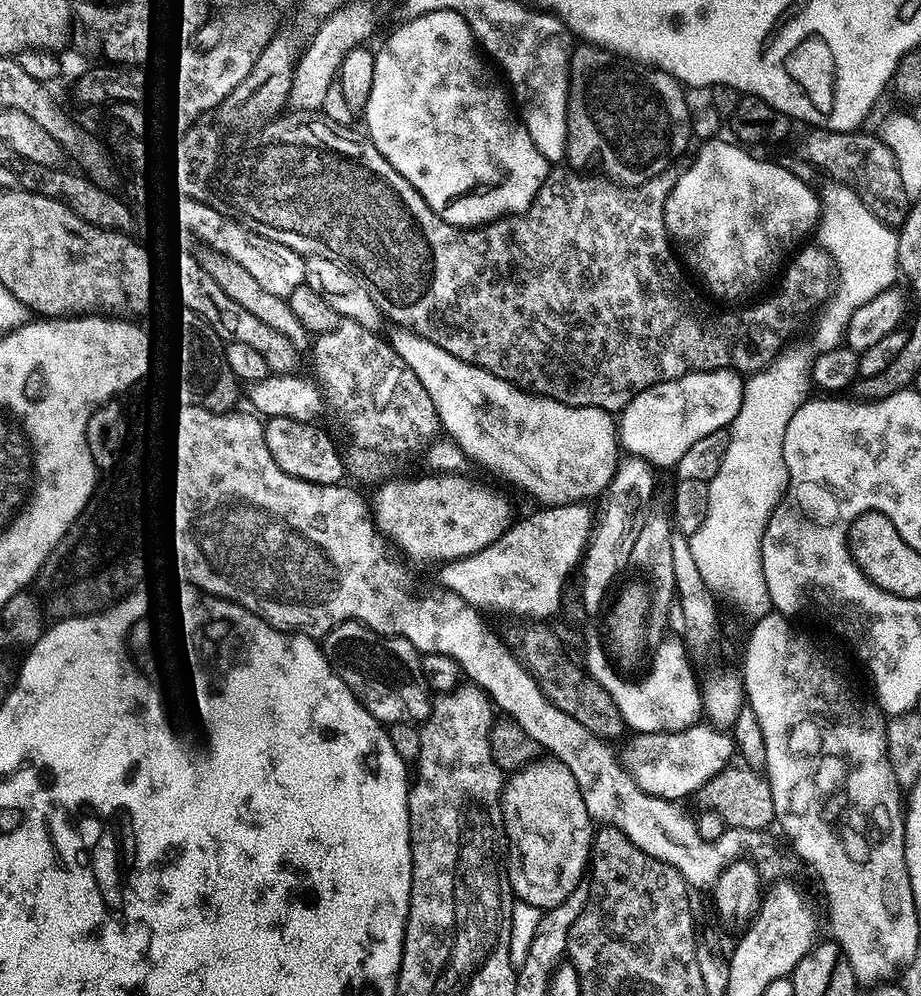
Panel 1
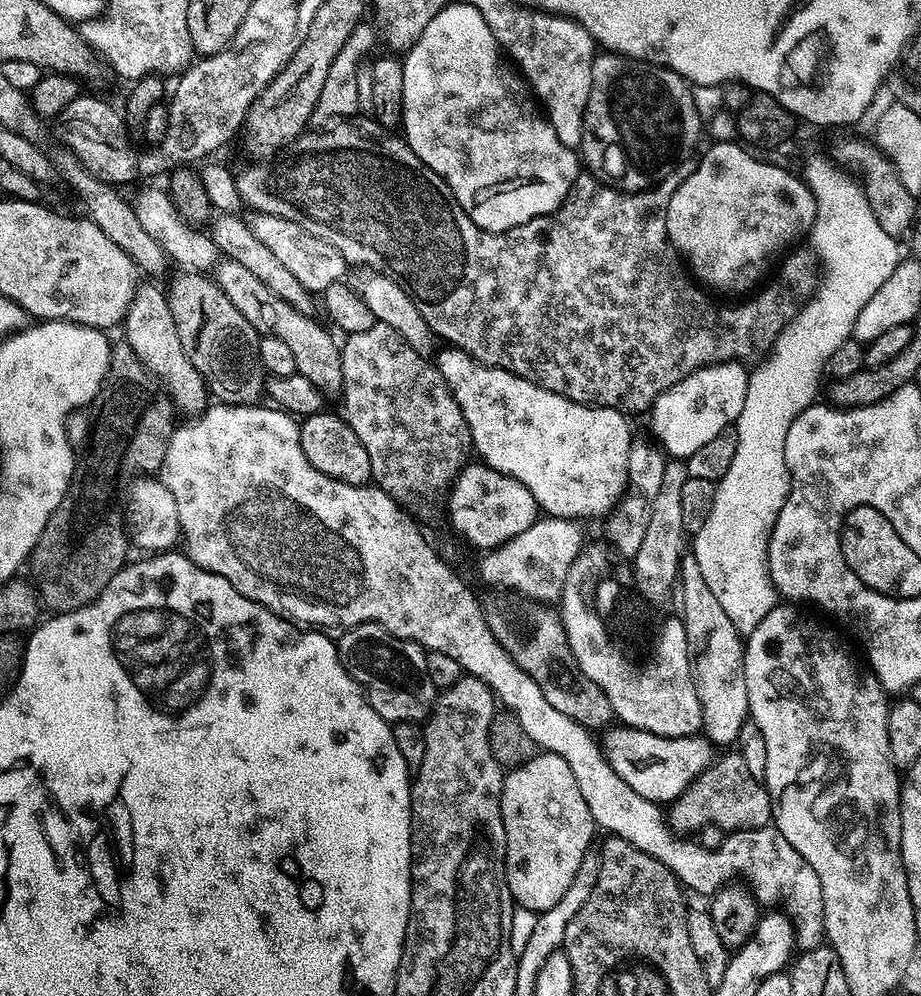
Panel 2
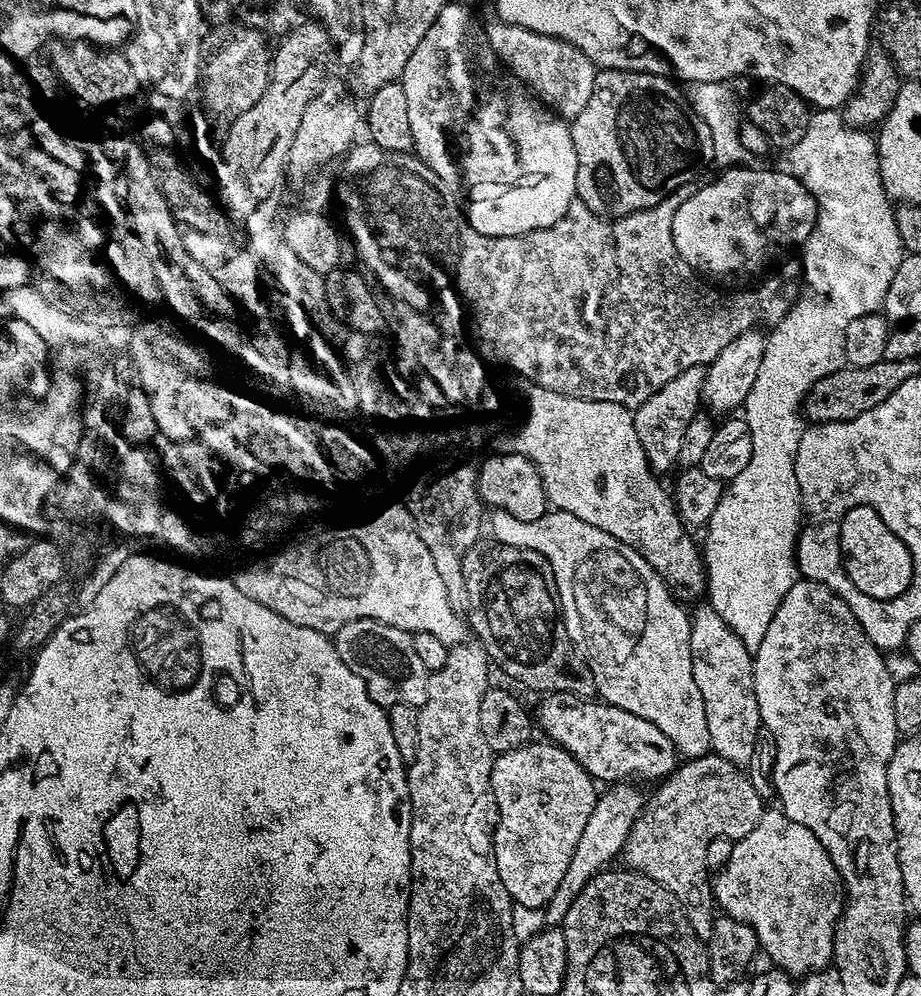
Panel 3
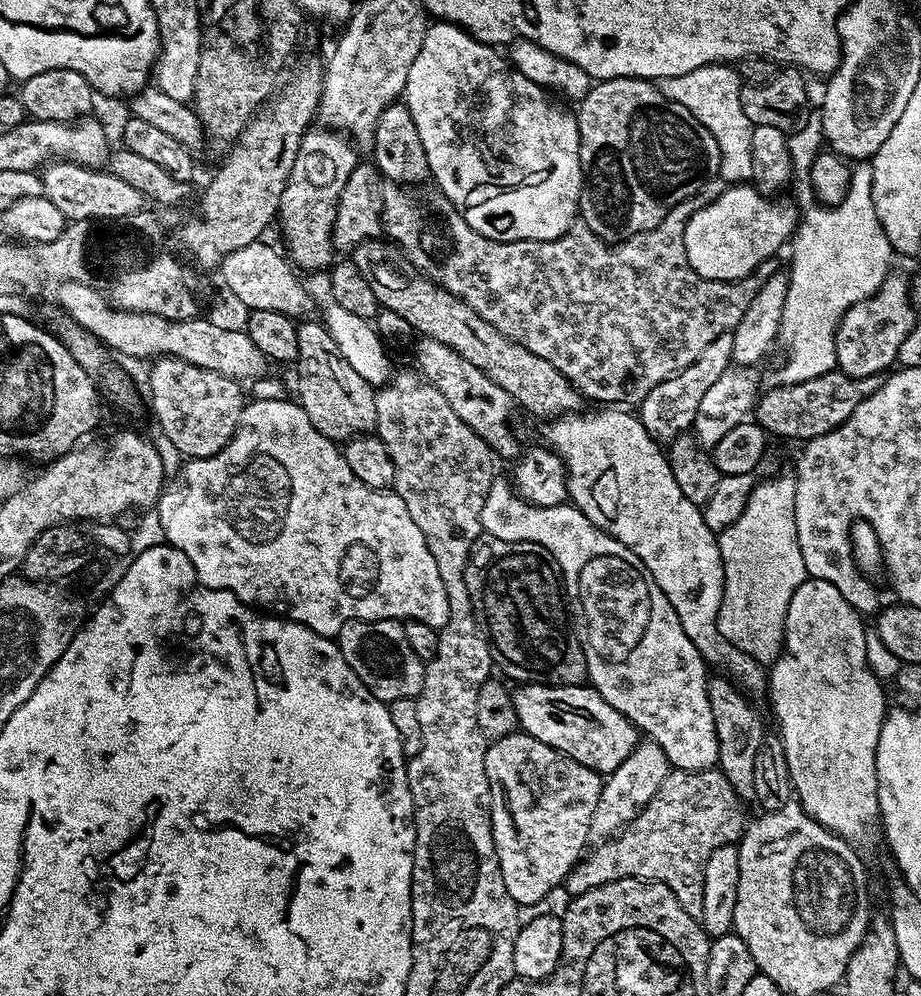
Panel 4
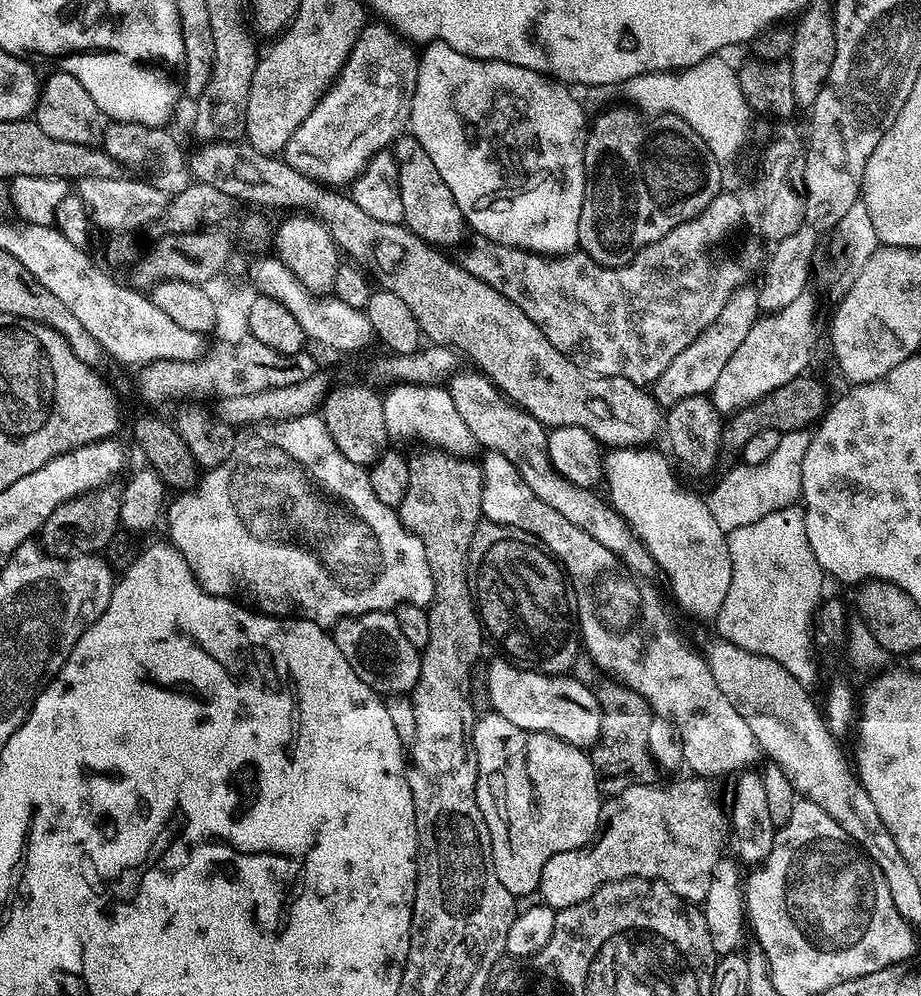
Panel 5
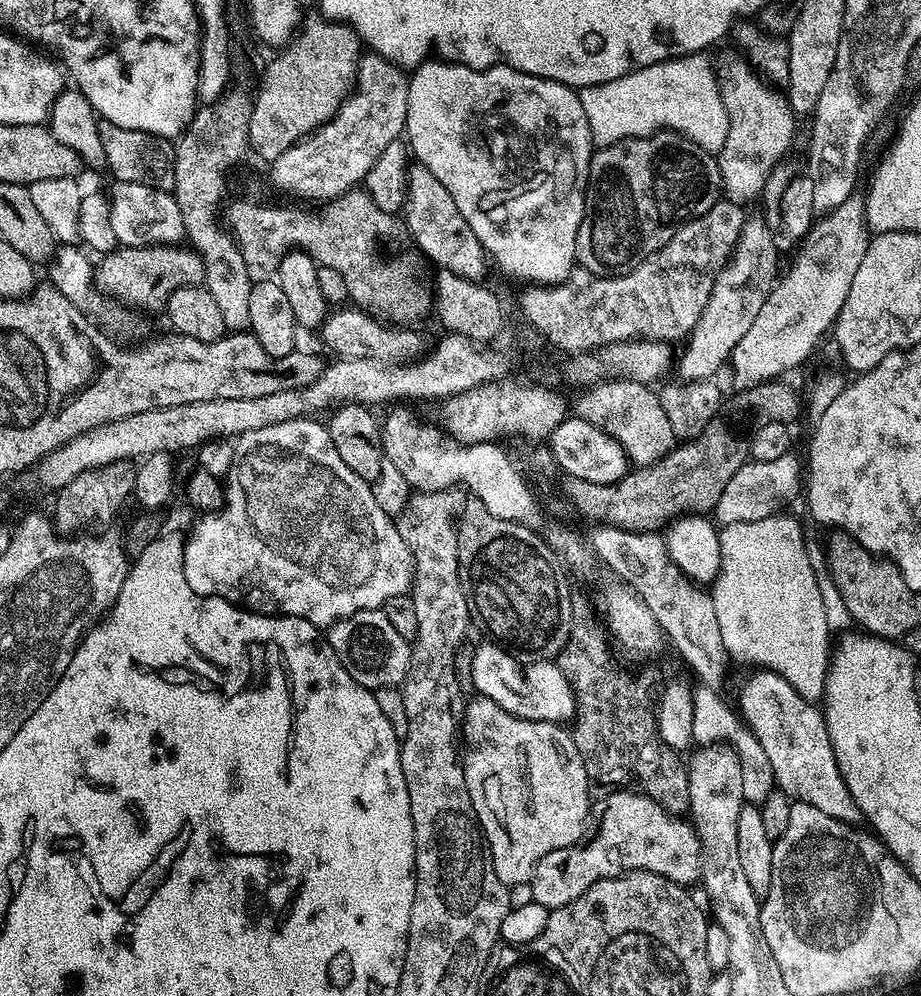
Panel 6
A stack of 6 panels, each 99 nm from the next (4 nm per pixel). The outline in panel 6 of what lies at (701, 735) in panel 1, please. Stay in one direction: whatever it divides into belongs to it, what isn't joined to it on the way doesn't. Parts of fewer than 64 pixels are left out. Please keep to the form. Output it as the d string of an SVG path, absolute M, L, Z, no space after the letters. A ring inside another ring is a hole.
M496 642L487 643L479 645L474 652L473 676L479 695L490 698L502 706L502 710L518 718L563 725L575 717L576 699L559 663L521 662L507 647Z

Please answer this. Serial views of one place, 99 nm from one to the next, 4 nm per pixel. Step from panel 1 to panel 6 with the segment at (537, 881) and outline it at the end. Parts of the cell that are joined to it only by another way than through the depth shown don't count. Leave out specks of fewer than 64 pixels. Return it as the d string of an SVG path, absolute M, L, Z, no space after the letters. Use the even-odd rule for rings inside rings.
M476 694L464 705L462 721L462 763L470 802L484 829L494 874L503 884L527 885L532 872L554 850L580 843L588 820L590 781L578 746L567 727L541 720L511 716L490 698Z

